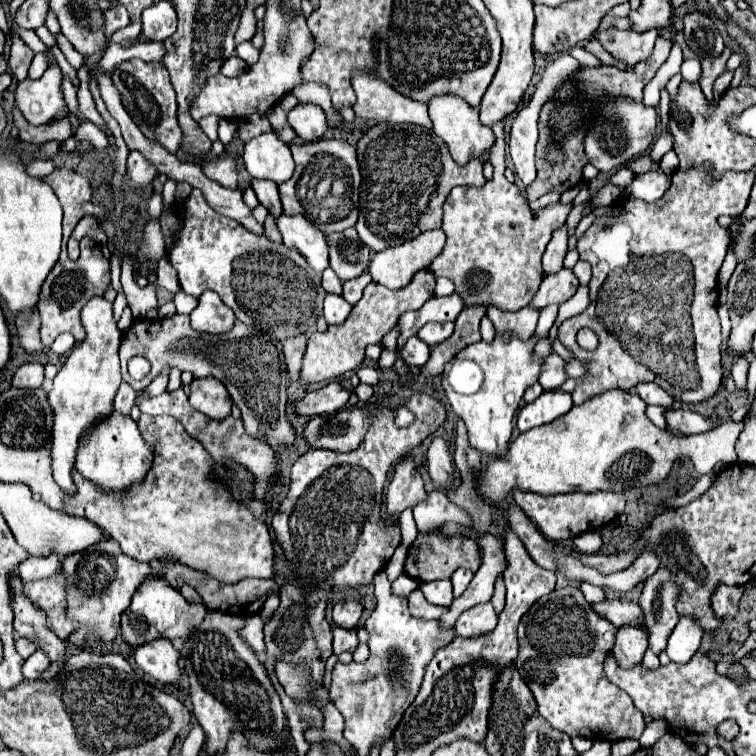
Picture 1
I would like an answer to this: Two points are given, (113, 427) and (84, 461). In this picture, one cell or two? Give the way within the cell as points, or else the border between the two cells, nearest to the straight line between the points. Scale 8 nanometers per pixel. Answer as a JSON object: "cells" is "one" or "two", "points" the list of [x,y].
{"cells":"one","points":[[100,446]]}

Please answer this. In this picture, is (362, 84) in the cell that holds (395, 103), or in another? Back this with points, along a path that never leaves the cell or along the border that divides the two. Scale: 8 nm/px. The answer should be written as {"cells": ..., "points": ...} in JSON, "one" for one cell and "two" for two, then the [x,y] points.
{"cells":"one","points":[[379,89]]}

